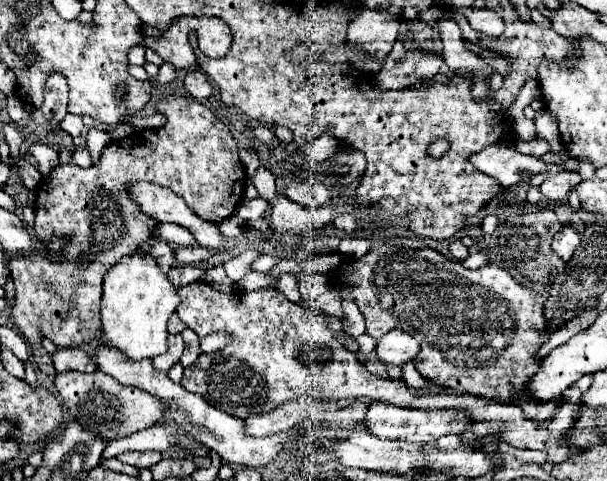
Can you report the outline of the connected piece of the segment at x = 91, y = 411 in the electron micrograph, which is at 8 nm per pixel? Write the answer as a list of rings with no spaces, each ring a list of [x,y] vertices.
[[[94,371],[94,373],[58,373],[54,379],[54,385],[66,403],[72,417],[82,423],[86,431],[92,435],[98,435],[102,439],[116,439],[116,437],[128,437],[136,431],[148,429],[156,423],[162,423],[166,413],[166,403],[148,395],[146,391],[140,391],[138,387],[126,387],[118,383],[114,377]]]

